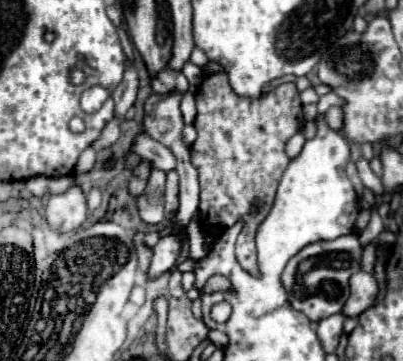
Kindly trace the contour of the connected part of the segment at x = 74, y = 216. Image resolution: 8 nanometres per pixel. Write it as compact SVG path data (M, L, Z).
M71 173L69 179L71 187L65 193L49 195L47 201L47 221L57 233L69 233L87 219L87 193L77 183L75 173Z

